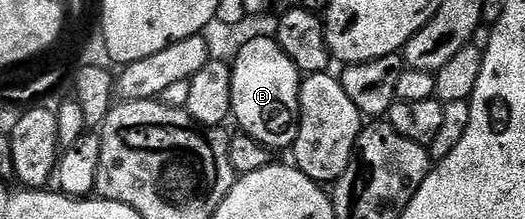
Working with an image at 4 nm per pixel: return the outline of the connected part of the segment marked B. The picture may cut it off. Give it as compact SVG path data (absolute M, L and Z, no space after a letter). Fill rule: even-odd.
M273 37L252 40L240 49L232 61L232 118L238 121L237 129L271 151L293 147L298 131L298 97L303 75L298 66L279 48Z

